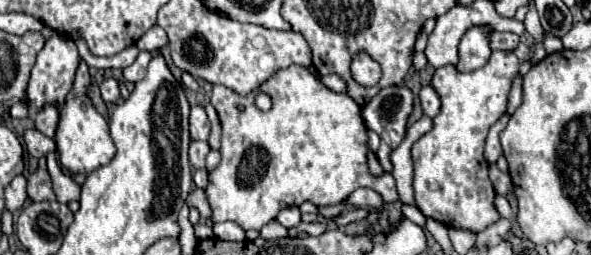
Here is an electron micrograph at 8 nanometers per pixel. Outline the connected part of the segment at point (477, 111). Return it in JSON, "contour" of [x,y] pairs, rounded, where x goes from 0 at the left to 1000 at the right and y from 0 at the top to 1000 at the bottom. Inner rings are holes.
{"contour":[[[834,200],[827,247],[814,271],[804,271],[797,286],[777,286],[770,278],[766,255],[743,263],[733,302],[733,341],[743,357],[746,380],[746,443],[733,467],[733,506],[719,522],[712,545],[706,545],[695,576],[695,616],[699,616],[699,655],[702,655],[702,702],[699,702],[699,741],[702,741],[702,780],[706,812],[719,851],[733,851],[743,875],[770,898],[797,898],[804,914],[817,906],[838,859],[844,859],[844,835],[834,804],[838,780],[838,741],[827,710],[827,647],[817,616],[817,569],[827,498],[858,435],[858,373],[865,349],[868,310],[878,286],[878,231],[871,208],[861,200]]]}

